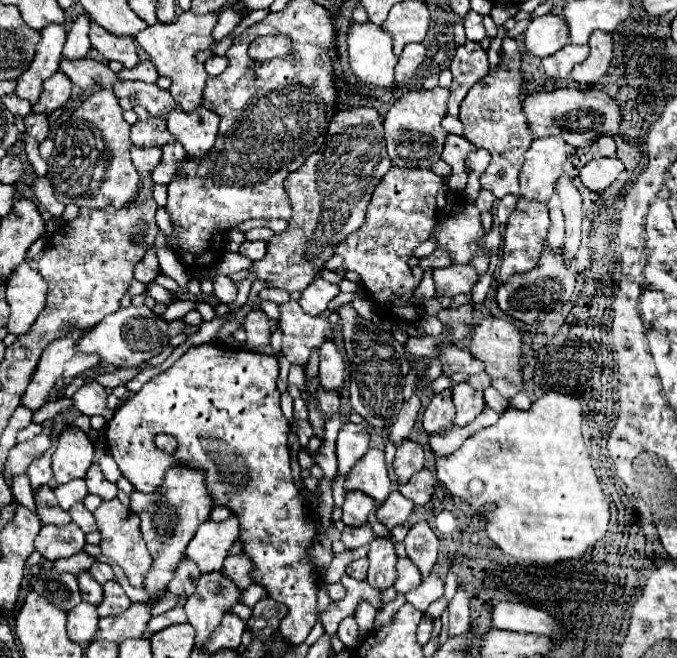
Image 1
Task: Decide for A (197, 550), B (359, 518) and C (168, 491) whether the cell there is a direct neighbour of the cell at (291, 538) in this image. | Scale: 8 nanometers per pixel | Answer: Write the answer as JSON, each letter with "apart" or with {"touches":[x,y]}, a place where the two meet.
{"A":{"touches":[239,524]},"B":"apart","C":{"touches":[187,467]}}

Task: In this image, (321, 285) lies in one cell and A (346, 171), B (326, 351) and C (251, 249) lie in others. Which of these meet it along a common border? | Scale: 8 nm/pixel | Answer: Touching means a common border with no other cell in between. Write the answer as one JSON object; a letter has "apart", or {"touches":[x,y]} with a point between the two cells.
{"A":{"touches":[309,284]},"B":"apart","C":"apart"}

